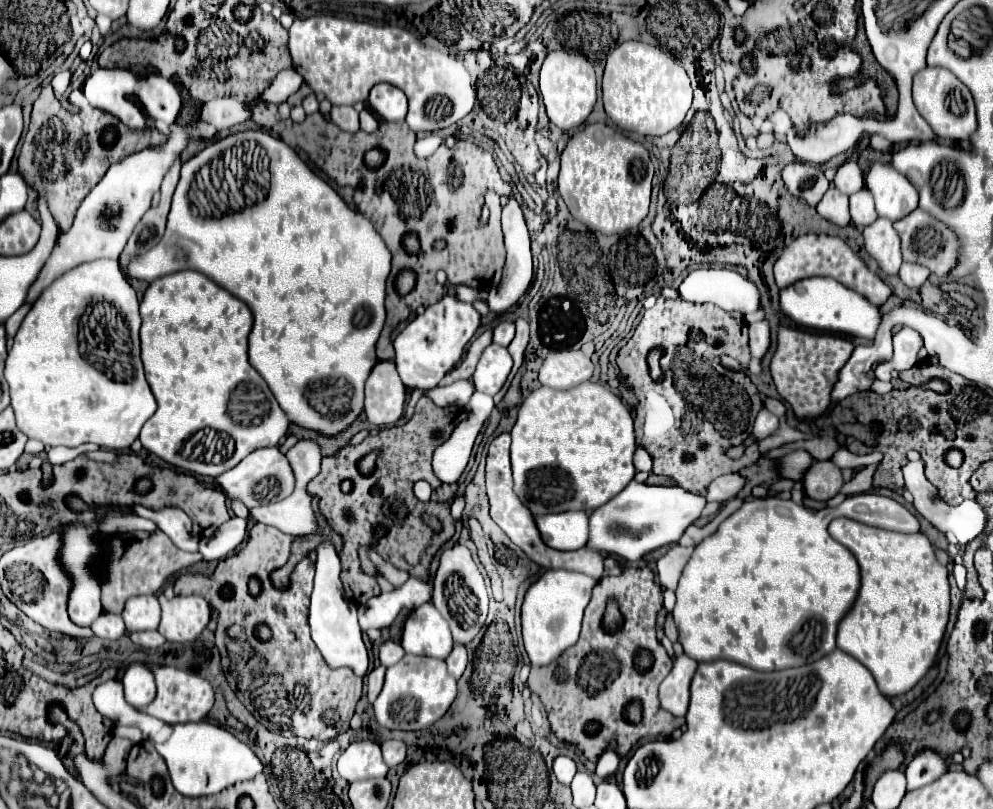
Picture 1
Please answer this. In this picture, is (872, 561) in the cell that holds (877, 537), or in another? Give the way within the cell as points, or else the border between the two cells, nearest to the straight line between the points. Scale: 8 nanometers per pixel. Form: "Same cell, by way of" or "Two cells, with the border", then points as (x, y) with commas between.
Same cell, by way of (876, 550)

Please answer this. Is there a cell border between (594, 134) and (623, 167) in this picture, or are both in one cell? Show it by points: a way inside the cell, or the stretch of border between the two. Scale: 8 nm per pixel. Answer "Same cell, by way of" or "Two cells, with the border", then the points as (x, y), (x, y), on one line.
Same cell, by way of (614, 147)

